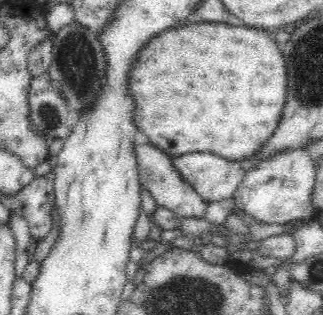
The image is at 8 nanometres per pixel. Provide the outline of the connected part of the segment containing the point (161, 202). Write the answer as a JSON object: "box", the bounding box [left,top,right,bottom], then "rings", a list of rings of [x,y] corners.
{"box":[135,143,207,220],"rings":[[[152,143],[138,144],[135,146],[135,150],[141,187],[150,192],[158,207],[171,210],[180,220],[184,218],[204,220],[206,218],[207,204],[181,179],[180,174],[172,165],[171,156],[166,155],[162,149]]]}

